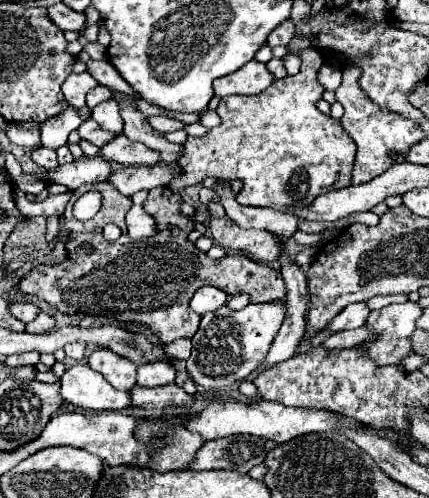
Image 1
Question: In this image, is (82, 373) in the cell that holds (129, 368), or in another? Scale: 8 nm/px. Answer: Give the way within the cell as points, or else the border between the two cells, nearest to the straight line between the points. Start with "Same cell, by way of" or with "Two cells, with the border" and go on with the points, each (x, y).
Two cells, with the border (88, 361), (90, 368), (100, 372), (116, 390), (130, 391)

